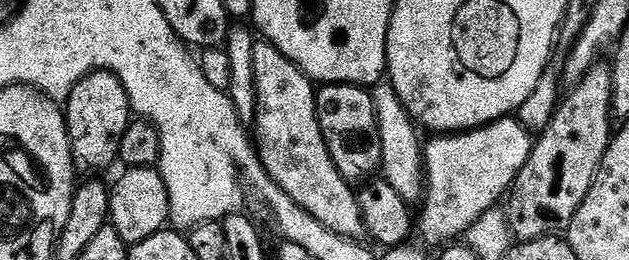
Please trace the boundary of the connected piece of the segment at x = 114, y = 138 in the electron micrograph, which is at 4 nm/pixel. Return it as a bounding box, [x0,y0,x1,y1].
[66,72,134,174]

